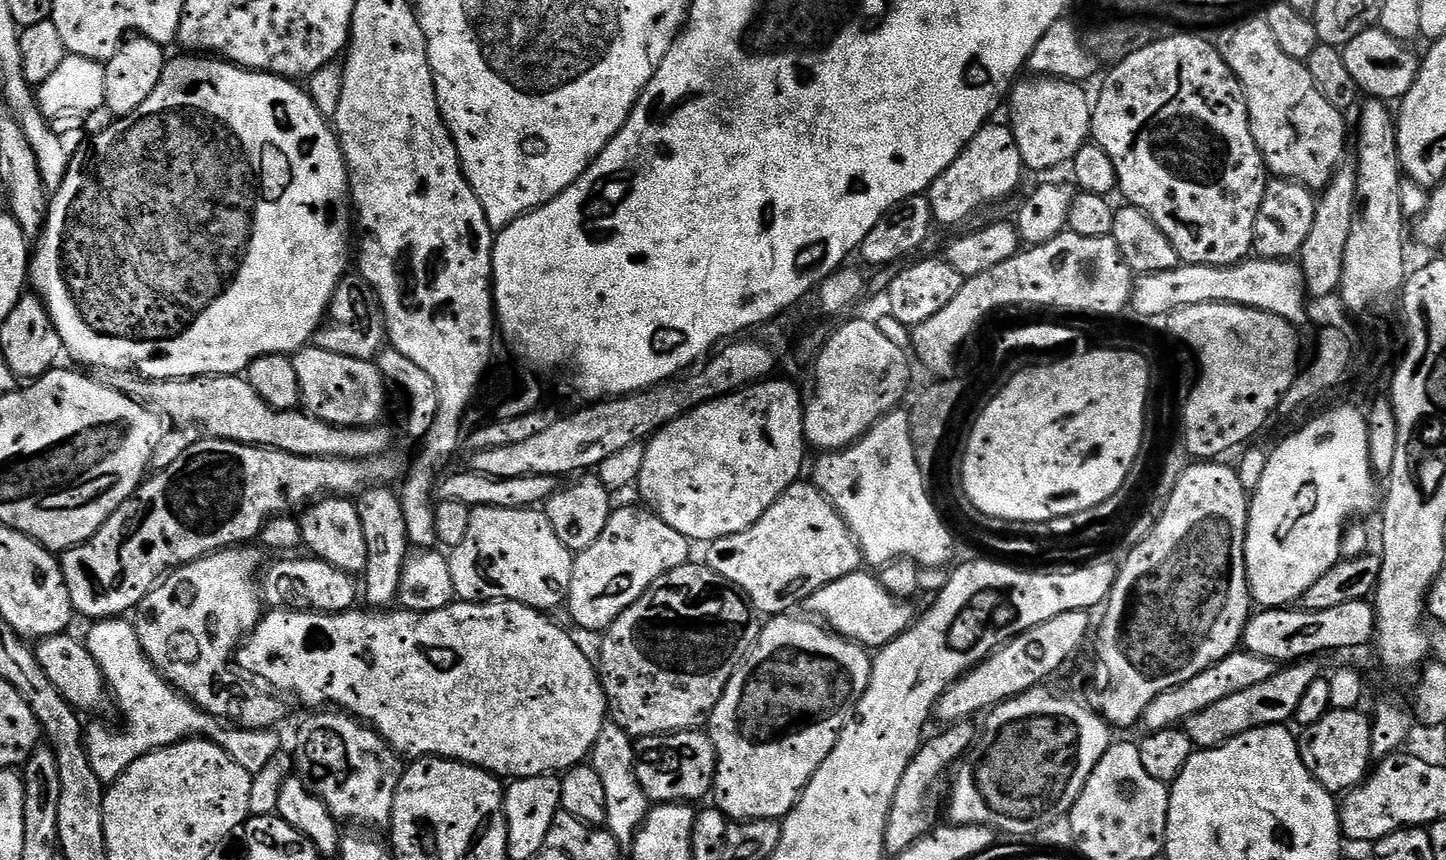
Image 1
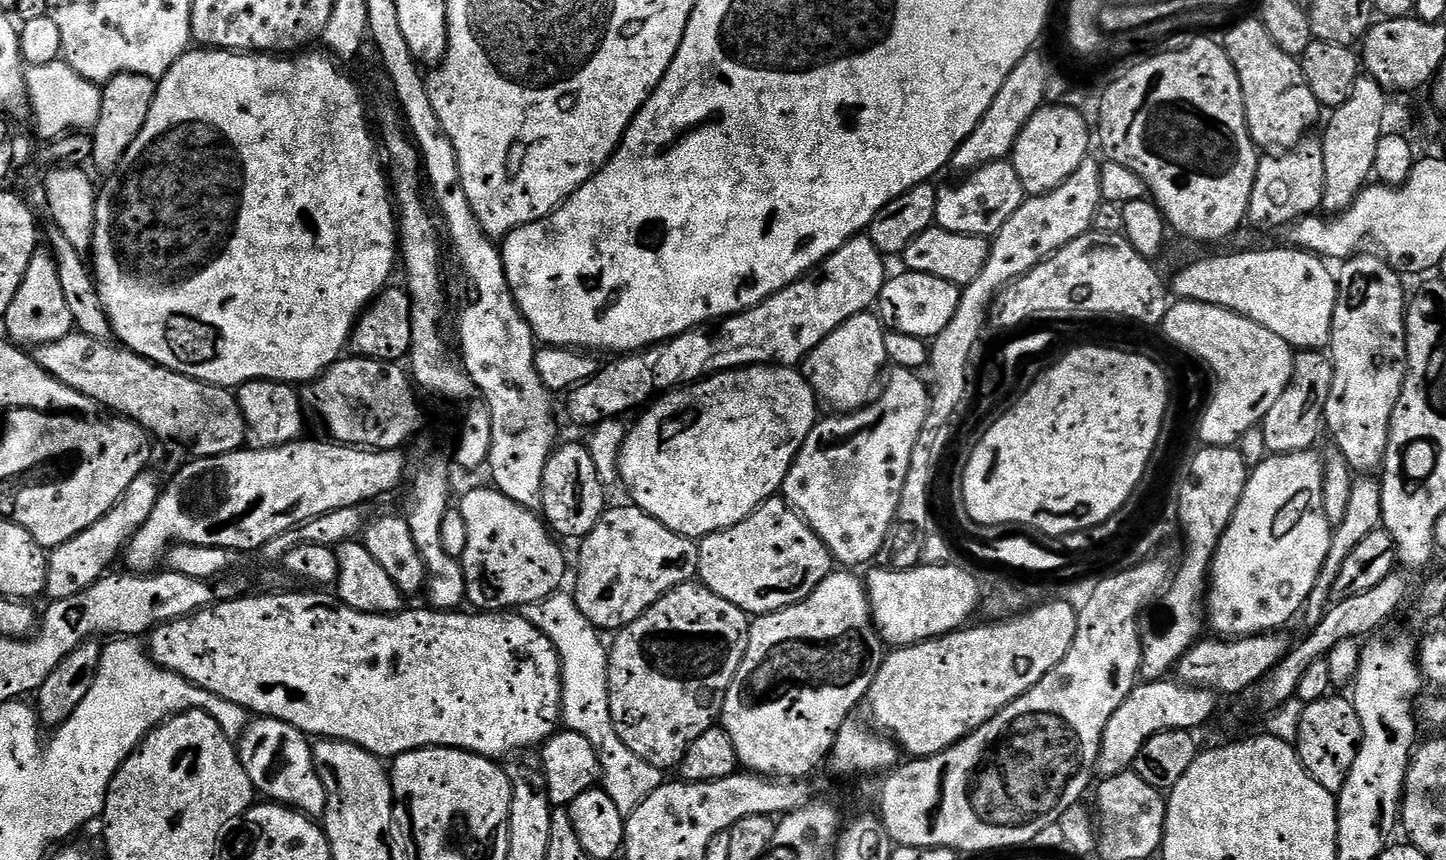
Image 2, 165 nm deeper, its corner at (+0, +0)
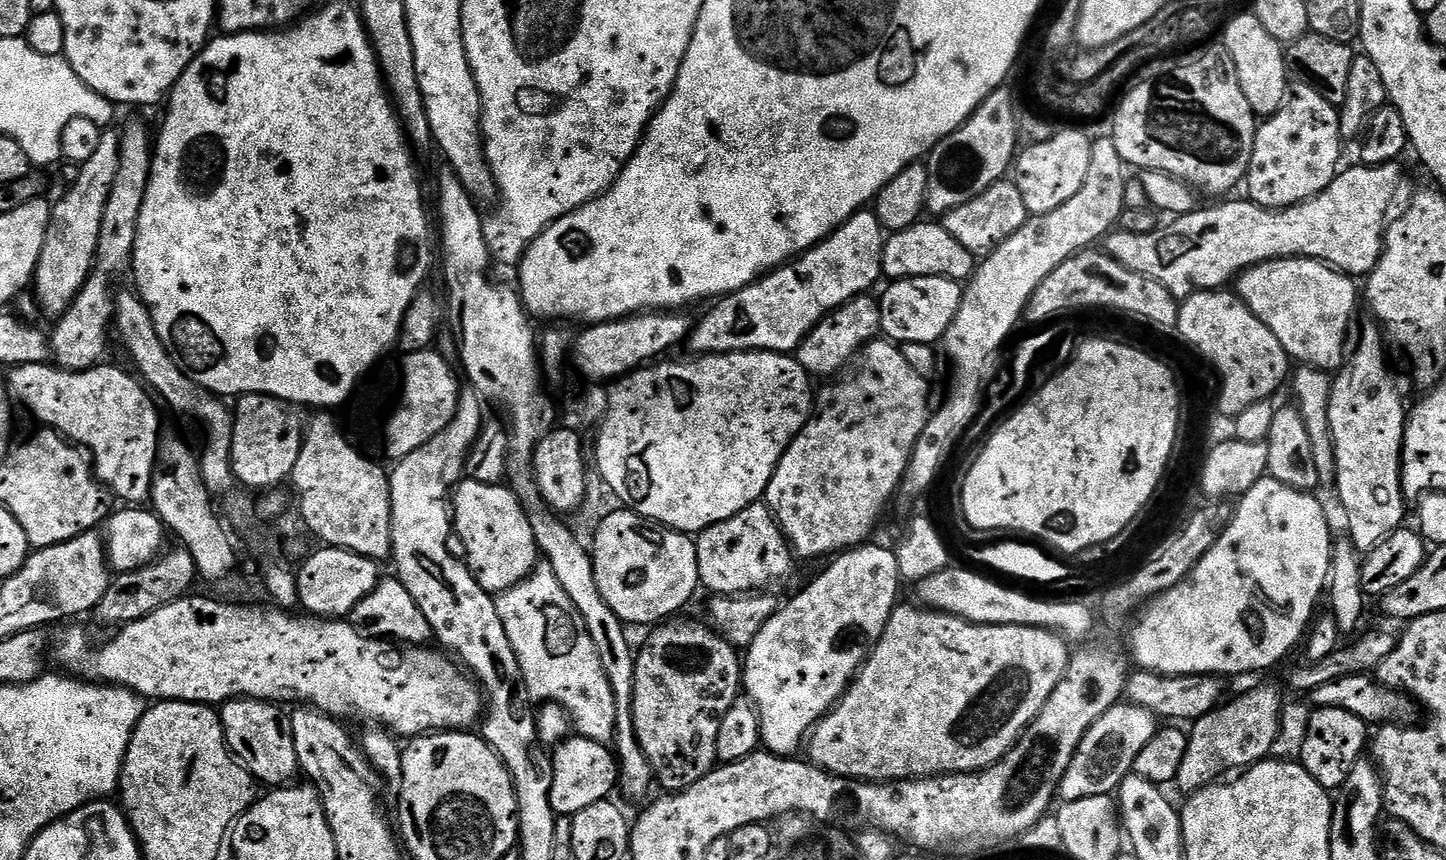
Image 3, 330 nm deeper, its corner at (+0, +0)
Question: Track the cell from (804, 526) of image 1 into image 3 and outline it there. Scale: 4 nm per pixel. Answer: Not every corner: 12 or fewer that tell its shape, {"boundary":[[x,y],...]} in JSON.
{"boundary":[[764,502],[695,537],[701,585],[768,590],[792,546]]}

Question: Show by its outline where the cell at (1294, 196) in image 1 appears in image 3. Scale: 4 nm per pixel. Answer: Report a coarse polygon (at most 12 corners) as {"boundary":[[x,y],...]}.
{"boundary":[[1297,83],[1257,127],[1247,199],[1289,208],[1340,164],[1340,109]]}

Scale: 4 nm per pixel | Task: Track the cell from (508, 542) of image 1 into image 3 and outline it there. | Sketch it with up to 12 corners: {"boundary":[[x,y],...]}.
{"boundary":[[461,479],[454,531],[482,590],[538,567],[511,487]]}

